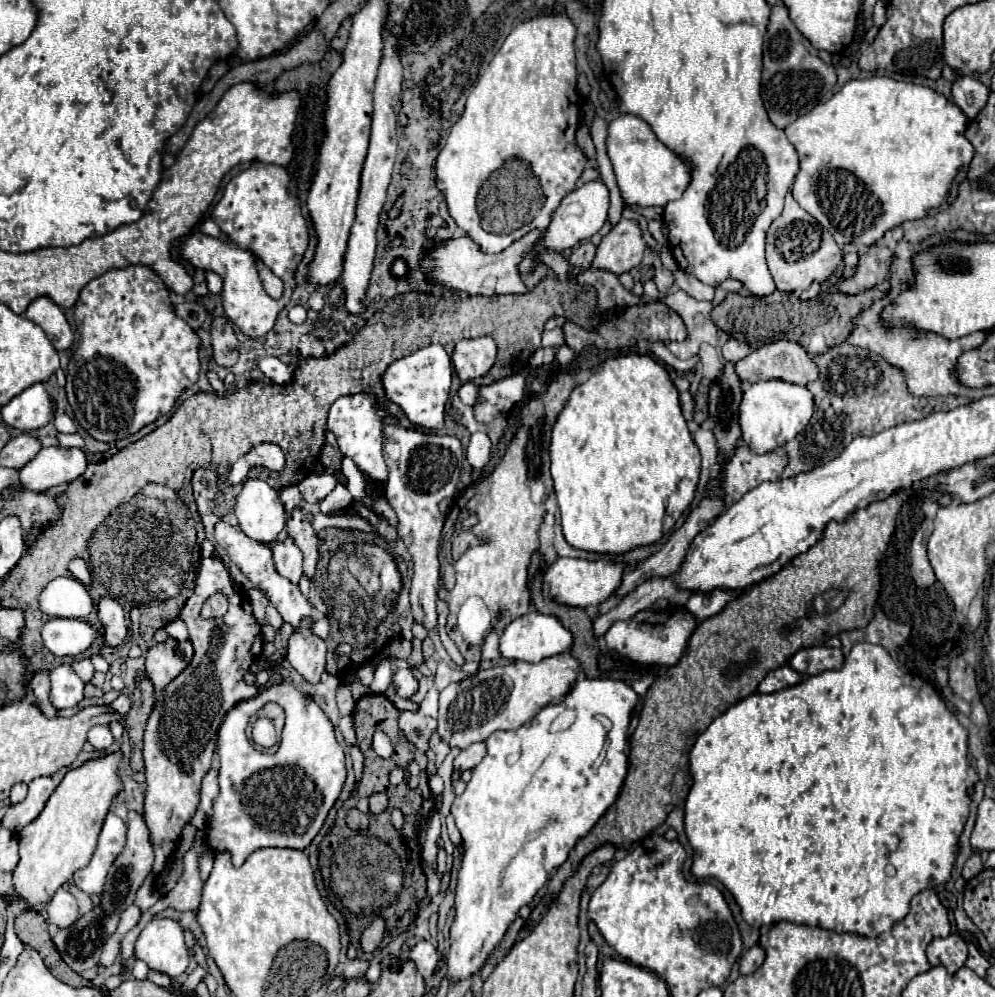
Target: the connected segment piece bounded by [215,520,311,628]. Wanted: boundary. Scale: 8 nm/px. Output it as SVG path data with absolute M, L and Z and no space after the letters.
M219 520L215 524L215 540L219 546L225 548L225 552L229 554L229 558L233 560L235 566L239 566L239 570L257 586L265 592L267 600L279 610L279 614L283 616L285 622L289 622L293 628L299 626L303 616L311 614L311 604L307 602L307 598L301 594L299 584L293 584L289 580L285 580L275 568L273 568L273 552L269 548L269 544L261 544L257 540L249 540L249 536L245 536L239 526L233 526L225 520Z

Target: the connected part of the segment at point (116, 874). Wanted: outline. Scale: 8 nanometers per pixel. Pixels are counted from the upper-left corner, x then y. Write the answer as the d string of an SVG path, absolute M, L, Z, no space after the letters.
M129 812L127 826L129 826L127 844L125 844L123 852L117 856L117 860L113 862L113 866L109 870L105 890L103 890L103 898L101 898L101 906L93 908L89 914L81 916L73 926L69 926L65 930L59 930L53 936L53 942L55 942L61 958L65 960L65 964L69 968L73 968L75 972L79 972L79 974L83 970L89 970L89 968L99 964L101 948L103 948L105 940L115 932L117 922L119 922L119 914L129 904L133 904L137 888L143 884L145 876L151 872L151 866L153 866L155 854L153 854L153 846L151 846L151 838L149 838L149 828L147 828L143 816L137 814L137 812Z

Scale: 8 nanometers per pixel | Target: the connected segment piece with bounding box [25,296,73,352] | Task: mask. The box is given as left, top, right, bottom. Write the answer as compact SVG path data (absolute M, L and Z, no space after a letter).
M39 296L35 298L29 308L25 310L25 316L35 322L37 326L43 328L43 332L47 334L47 338L51 340L51 344L61 352L61 350L69 350L73 344L73 332L71 326L63 314L63 310L47 296Z

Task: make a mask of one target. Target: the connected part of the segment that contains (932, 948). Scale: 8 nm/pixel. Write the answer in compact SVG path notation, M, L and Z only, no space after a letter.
M959 934L931 940L927 946L927 960L931 966L945 966L949 976L953 976L967 960L965 940Z

